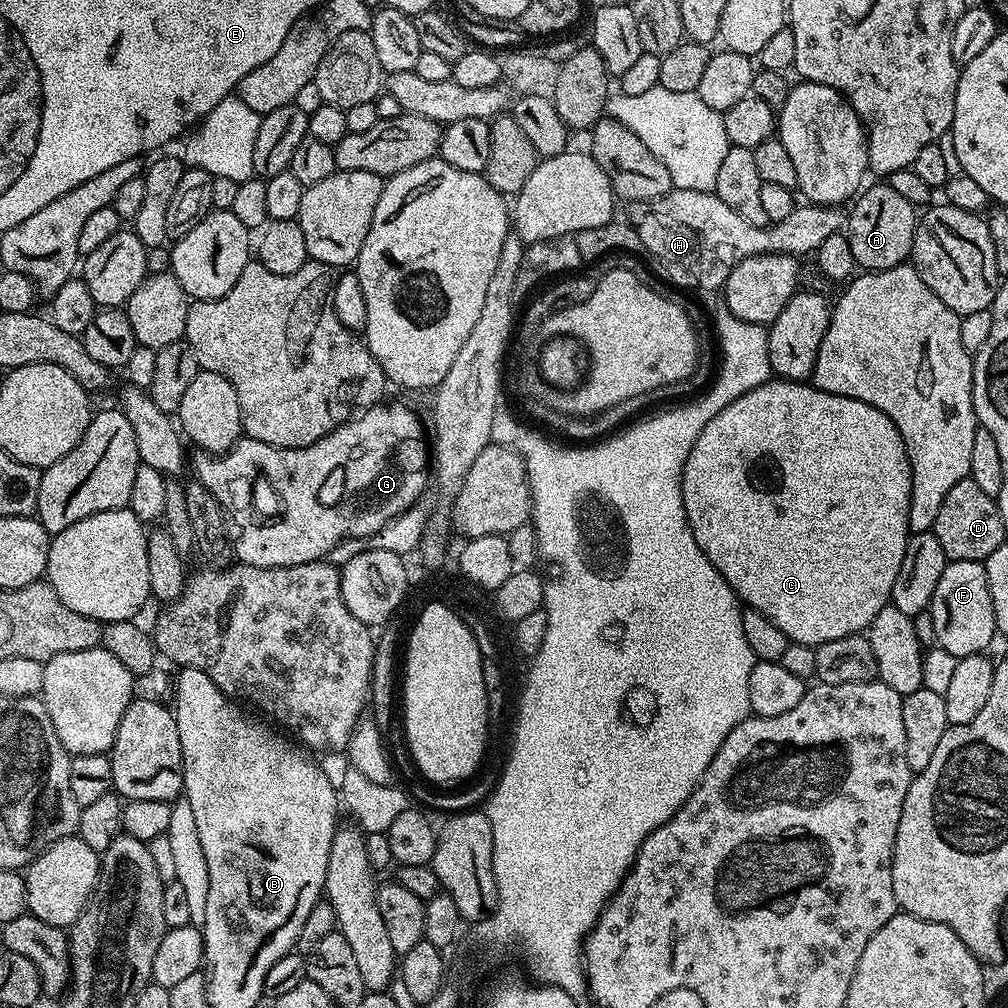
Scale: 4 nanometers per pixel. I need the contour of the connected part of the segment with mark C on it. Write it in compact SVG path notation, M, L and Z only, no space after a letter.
M779 378L767 380L762 386L750 390L750 394L742 394L742 398L734 398L726 410L714 414L714 418L706 422L702 434L698 434L698 442L694 442L694 450L690 450L690 458L686 458L686 466L680 476L680 493L690 530L718 574L722 574L722 578L726 578L729 586L736 591L736 599L766 614L766 618L770 618L770 622L774 622L774 626L778 626L791 643L813 646L863 633L874 622L878 610L889 607L894 577L902 567L902 554L906 554L910 535L911 489L912 471L904 439L902 434L898 434L898 426L894 426L882 410L854 398L823 392L808 382Z

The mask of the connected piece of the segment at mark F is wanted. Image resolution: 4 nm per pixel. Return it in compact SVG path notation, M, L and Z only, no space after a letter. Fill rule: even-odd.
M953 560L942 570L942 578L938 578L938 586L934 586L934 598L930 605L934 618L935 647L949 651L954 657L979 656L987 653L992 639L997 639L994 622L994 602L990 602L990 586L986 583L986 570L978 560Z

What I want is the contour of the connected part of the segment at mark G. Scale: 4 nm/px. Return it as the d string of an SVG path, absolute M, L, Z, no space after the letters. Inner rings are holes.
M381 402L374 404L370 408L365 408L359 414L353 415L351 420L345 424L339 424L330 434L326 434L322 438L318 438L318 442L314 442L310 446L302 446L301 448L279 448L278 446L270 446L266 442L258 442L254 438L244 436L233 448L223 455L216 454L200 454L197 455L195 479L202 482L202 486L206 486L206 490L210 490L210 494L214 494L214 498L220 503L221 508L233 521L248 520L252 516L252 483L256 480L256 475L261 472L266 479L272 483L274 491L280 495L280 500L284 503L284 513L277 518L273 524L244 524L240 528L240 533L234 536L234 556L239 563L249 564L250 566L262 566L263 568L289 568L290 566L298 566L299 564L309 564L315 560L324 560L328 552L334 546L338 546L341 540L363 541L363 536L368 538L375 537L377 532L385 528L395 516L400 516L407 508L411 508L413 504L421 499L420 495L424 492L424 487L430 484L430 444L424 441L424 428L420 425L420 420L407 408L404 404L388 404L389 402ZM335 472L340 472L340 476L344 481L340 484L340 501L337 504L323 504L320 501L320 491L324 488L324 483L331 478Z

